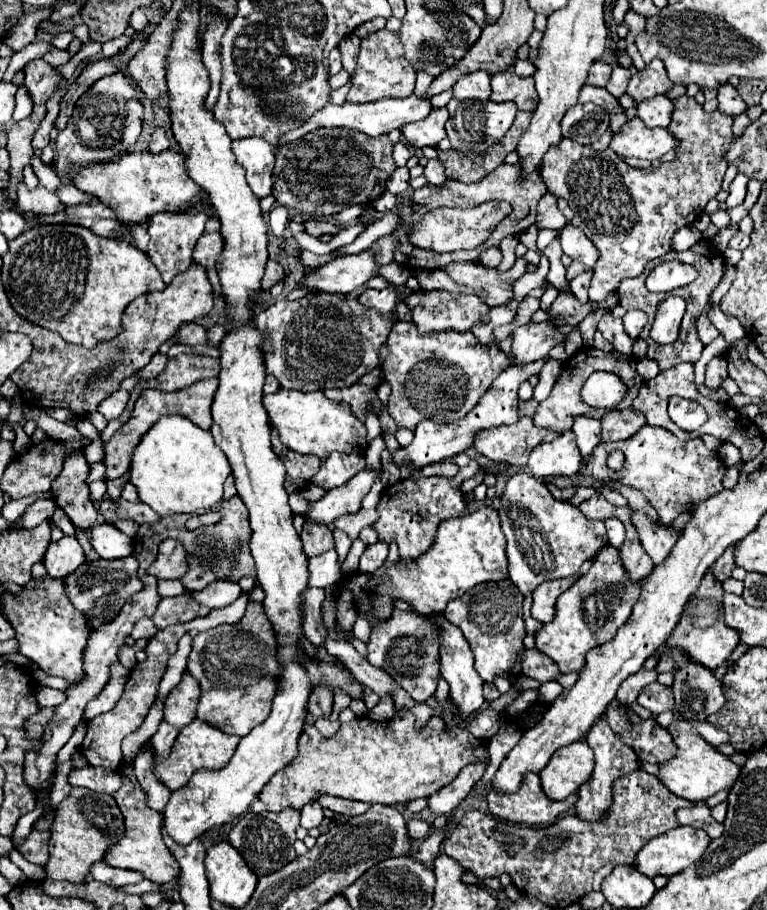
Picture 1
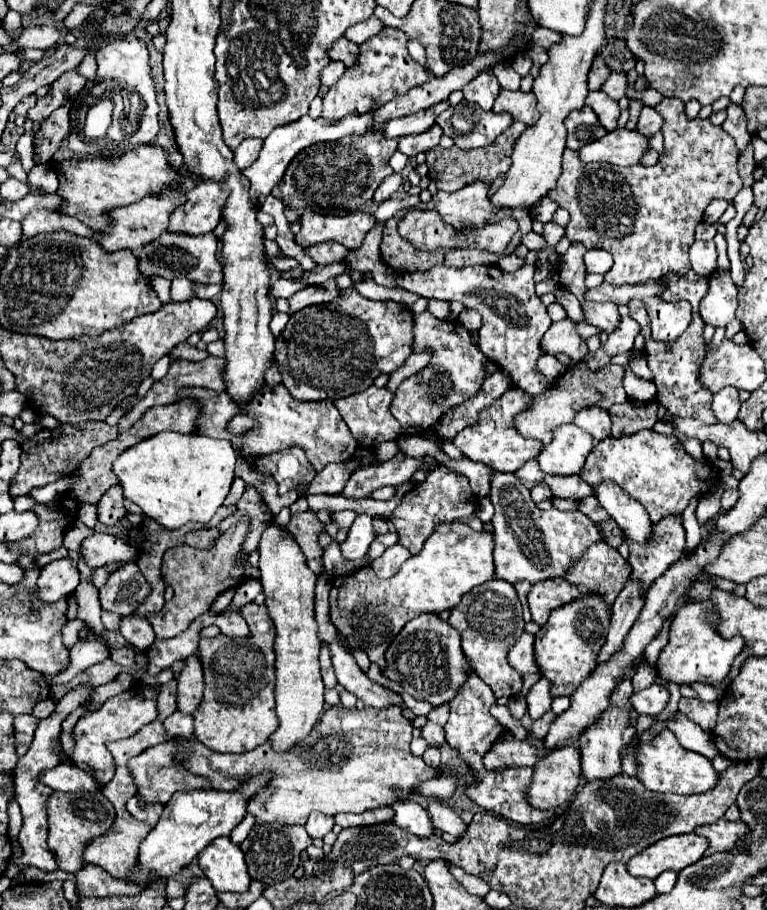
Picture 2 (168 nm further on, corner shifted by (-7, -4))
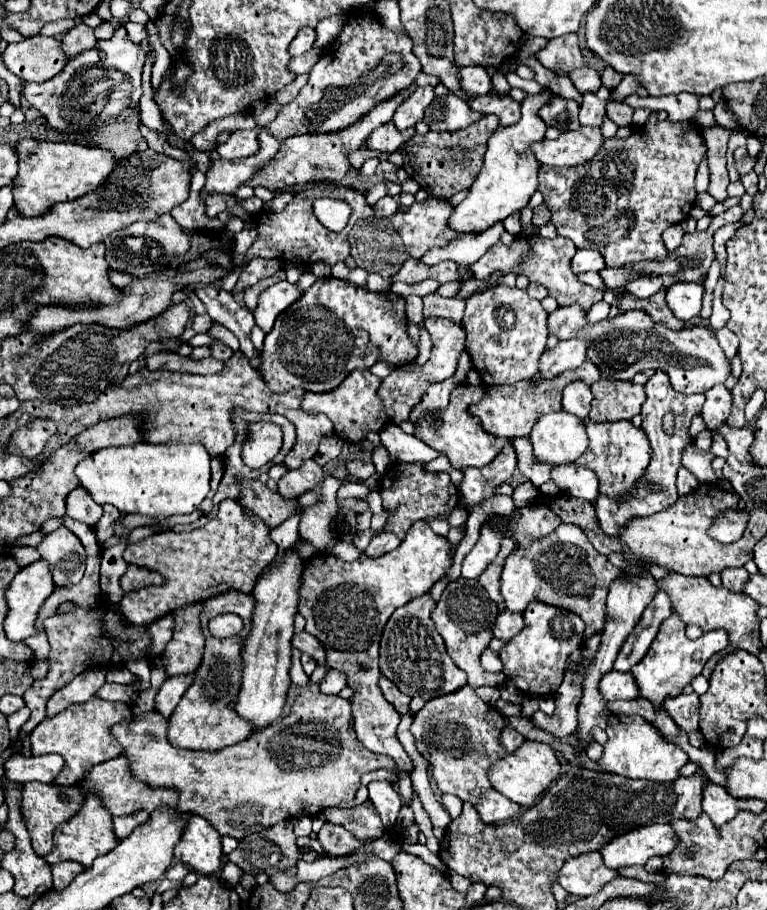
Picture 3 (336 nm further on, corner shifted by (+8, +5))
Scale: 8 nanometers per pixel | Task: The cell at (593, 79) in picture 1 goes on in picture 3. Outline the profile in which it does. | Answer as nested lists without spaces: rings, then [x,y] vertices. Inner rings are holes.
[[[572,33],[568,37],[552,39],[546,45],[546,49],[536,53],[536,57],[540,59],[540,63],[544,67],[548,67],[552,71],[556,69],[562,75],[568,75],[572,69],[584,67],[584,57],[582,57],[582,51],[578,47],[576,33]]]

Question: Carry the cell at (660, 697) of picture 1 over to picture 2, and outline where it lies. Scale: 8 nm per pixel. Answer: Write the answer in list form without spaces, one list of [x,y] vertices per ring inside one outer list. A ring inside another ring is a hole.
[[[651,684],[647,690],[639,690],[631,694],[631,706],[635,708],[637,714],[649,714],[655,716],[659,714],[669,700],[669,692],[661,684]]]

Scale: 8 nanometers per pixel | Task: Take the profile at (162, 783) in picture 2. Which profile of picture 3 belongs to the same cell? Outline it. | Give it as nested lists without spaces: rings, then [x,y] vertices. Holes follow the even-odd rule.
[[[114,757],[110,761],[104,761],[100,765],[94,765],[92,771],[80,781],[80,787],[84,789],[84,793],[88,795],[90,791],[98,793],[104,799],[104,805],[110,809],[112,815],[130,815],[138,809],[144,809],[148,813],[152,813],[160,803],[166,803],[168,807],[178,805],[178,793],[176,789],[152,789],[150,785],[144,785],[142,781],[136,781],[136,777],[132,777],[132,769],[128,769],[128,759],[126,757]]]

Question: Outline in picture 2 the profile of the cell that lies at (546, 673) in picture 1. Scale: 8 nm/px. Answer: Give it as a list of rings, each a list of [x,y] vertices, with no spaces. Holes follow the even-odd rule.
[[[523,632],[519,636],[519,640],[509,650],[509,662],[521,674],[539,674],[539,668],[535,666],[535,656],[533,656],[533,634]]]

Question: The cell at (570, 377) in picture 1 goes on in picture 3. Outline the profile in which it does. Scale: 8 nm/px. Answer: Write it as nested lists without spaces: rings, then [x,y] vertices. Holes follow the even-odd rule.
[[[588,363],[588,365],[582,365],[576,371],[564,371],[564,373],[560,373],[560,377],[554,377],[552,381],[548,381],[546,377],[540,377],[540,381],[524,379],[524,381],[514,383],[514,385],[494,385],[494,387],[488,389],[488,395],[478,405],[470,407],[470,413],[480,417],[484,429],[488,433],[496,435],[496,437],[508,437],[508,439],[528,437],[530,431],[532,431],[532,425],[538,421],[540,415],[560,411],[562,389],[568,383],[572,383],[572,381],[586,381],[588,385],[592,385],[598,379],[600,379],[600,369],[596,369],[596,365]]]

